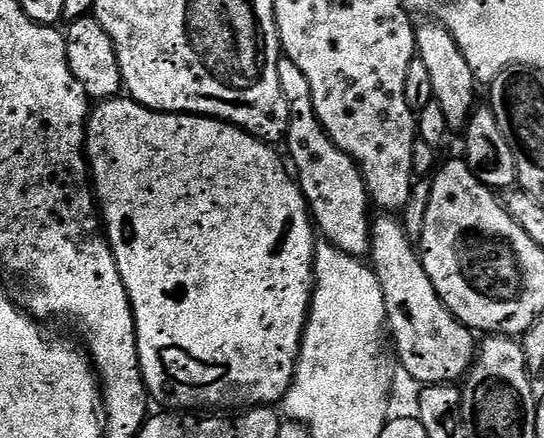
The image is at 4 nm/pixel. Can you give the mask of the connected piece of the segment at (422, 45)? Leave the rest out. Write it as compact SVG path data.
M423 20L415 27L415 48L417 58L425 62L430 75L434 102L441 104L441 112L445 112L448 131L462 131L471 119L471 111L477 105L475 89L477 83L473 76L473 68L469 68L469 60L461 56L461 48L457 48L457 40L448 32L446 25L440 21Z

